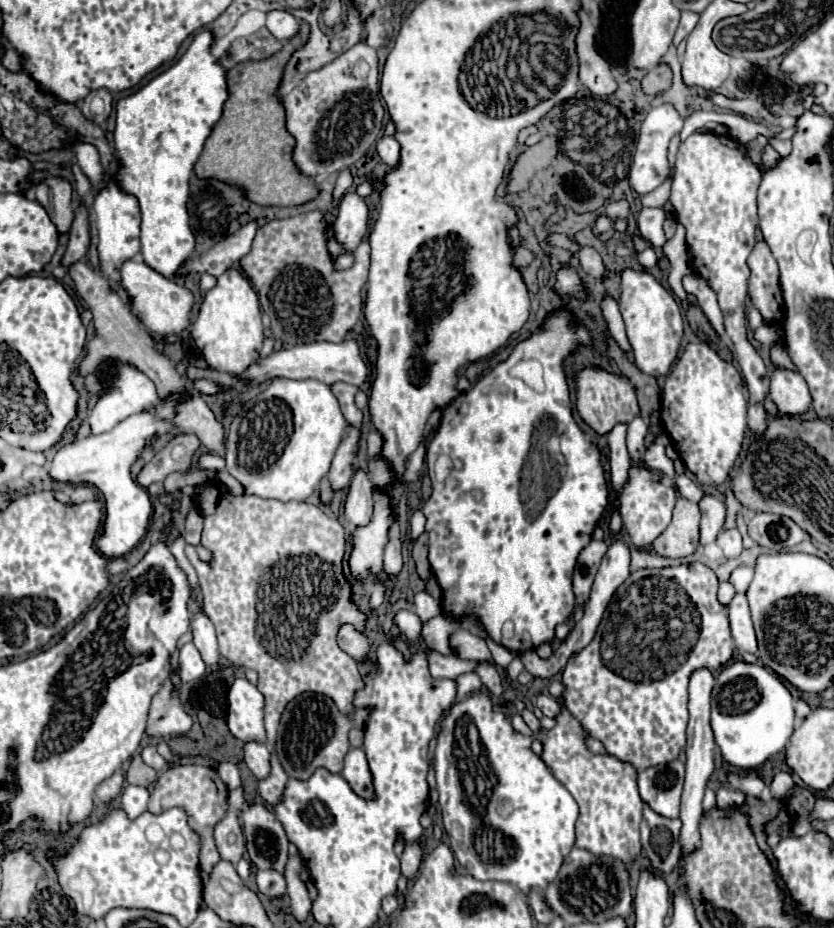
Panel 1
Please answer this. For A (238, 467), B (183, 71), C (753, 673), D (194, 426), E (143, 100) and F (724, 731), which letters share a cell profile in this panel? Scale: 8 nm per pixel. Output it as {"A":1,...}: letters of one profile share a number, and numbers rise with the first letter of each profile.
{"A":1,"B":2,"C":3,"D":4,"E":2,"F":3}

